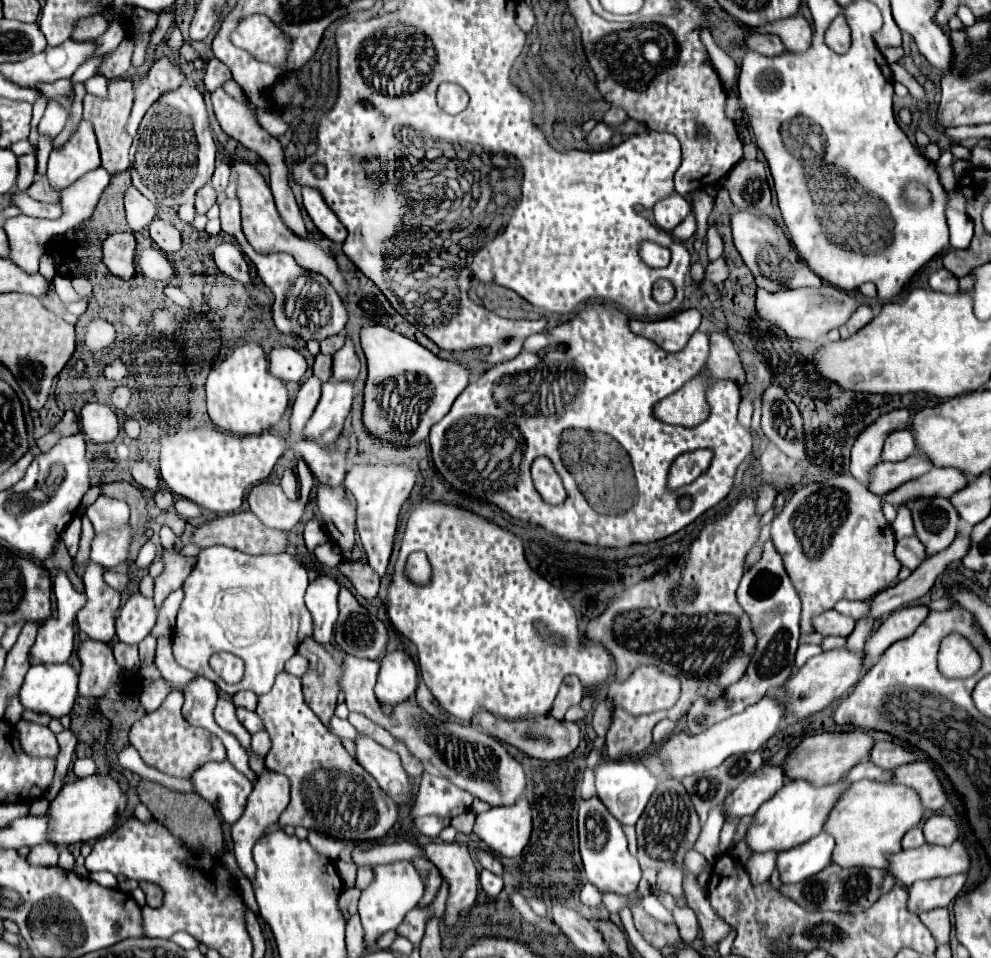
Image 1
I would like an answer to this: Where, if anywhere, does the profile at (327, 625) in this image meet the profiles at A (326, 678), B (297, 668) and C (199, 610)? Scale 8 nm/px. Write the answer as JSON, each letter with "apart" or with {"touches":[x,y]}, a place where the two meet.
{"A":{"touches":[317,643]},"B":"apart","C":{"touches":[312,622]}}

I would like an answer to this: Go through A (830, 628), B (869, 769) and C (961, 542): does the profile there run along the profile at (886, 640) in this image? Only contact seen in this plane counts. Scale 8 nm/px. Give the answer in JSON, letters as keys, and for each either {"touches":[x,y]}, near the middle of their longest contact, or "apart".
{"A":"apart","B":"apart","C":{"touches":[898,609]}}

